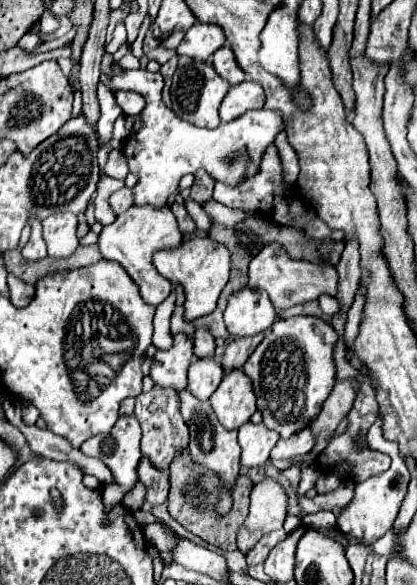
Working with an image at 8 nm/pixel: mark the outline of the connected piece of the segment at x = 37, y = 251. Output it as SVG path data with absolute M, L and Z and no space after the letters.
M31 217L29 223L31 223L31 237L25 243L25 247L21 249L21 255L27 261L41 261L47 257L47 247L41 237L41 221L39 221L39 217Z

